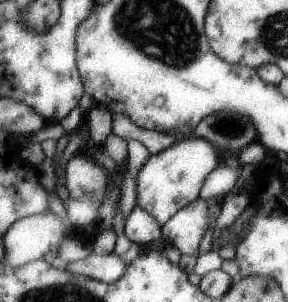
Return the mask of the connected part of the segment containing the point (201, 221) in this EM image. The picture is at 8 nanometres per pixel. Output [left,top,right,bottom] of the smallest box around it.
[162,199,209,256]

